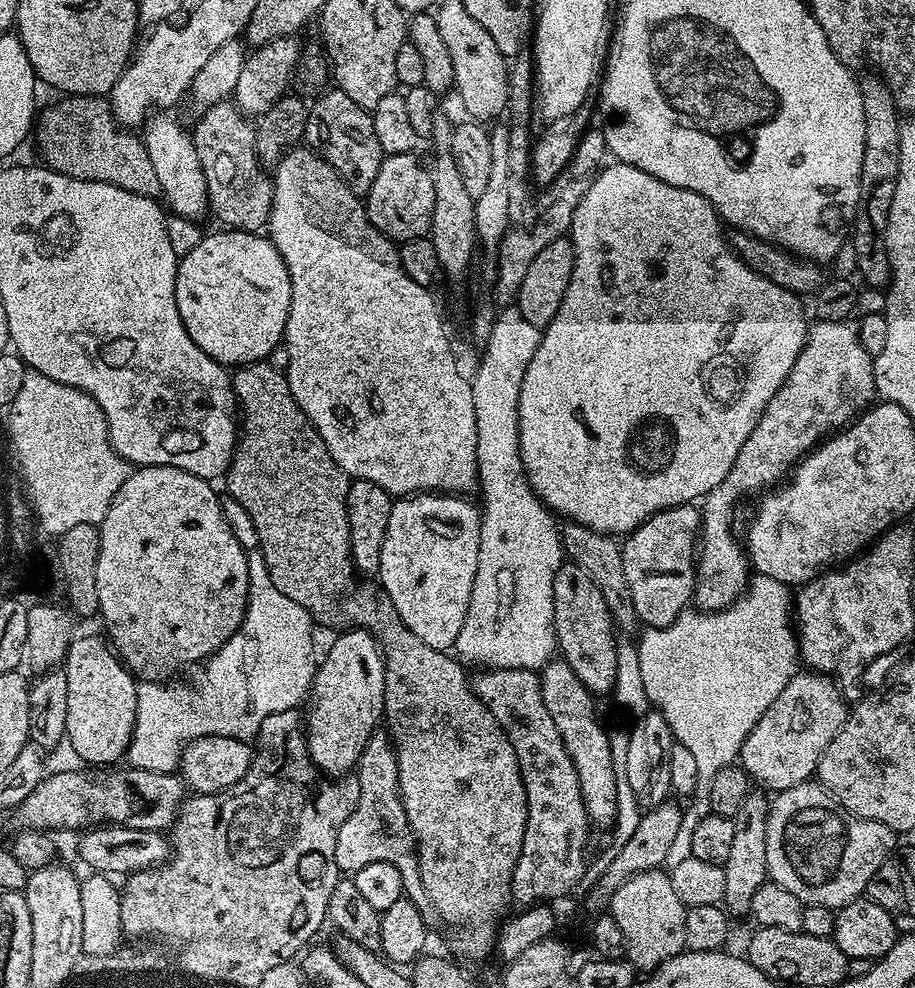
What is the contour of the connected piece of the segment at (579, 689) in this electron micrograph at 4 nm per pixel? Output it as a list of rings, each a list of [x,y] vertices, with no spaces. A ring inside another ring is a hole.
[[[553,658],[539,669],[542,702],[546,702],[546,710],[558,728],[562,746],[574,762],[574,770],[578,772],[578,786],[582,790],[582,802],[588,811],[588,819],[593,825],[611,825],[616,819],[616,771],[614,758],[610,754],[610,742],[606,728],[600,725],[596,717],[596,704],[593,693],[582,686],[580,679],[570,670],[570,666],[562,658]]]

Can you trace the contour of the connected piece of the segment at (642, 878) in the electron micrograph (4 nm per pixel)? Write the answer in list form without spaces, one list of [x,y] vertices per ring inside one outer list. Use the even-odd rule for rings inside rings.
[[[651,868],[626,878],[610,897],[611,904],[610,914],[622,929],[623,955],[637,970],[654,969],[663,960],[685,951],[686,906],[678,898],[667,871]]]

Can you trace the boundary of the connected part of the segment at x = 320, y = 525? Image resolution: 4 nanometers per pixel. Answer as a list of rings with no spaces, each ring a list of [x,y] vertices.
[[[261,362],[241,364],[231,377],[232,393],[236,395],[242,419],[238,424],[239,439],[226,473],[227,495],[242,502],[246,514],[250,514],[250,522],[254,522],[258,530],[258,550],[264,555],[266,570],[270,570],[270,582],[274,582],[286,598],[294,598],[317,625],[325,624],[335,630],[364,628],[376,637],[380,653],[384,655],[386,732],[396,749],[400,797],[416,840],[416,861],[422,874],[422,886],[426,886],[433,913],[452,927],[455,955],[480,960],[495,949],[500,911],[504,903],[509,903],[512,871],[518,854],[522,854],[528,811],[514,746],[494,714],[490,714],[488,707],[476,696],[470,676],[464,673],[465,665],[447,651],[426,646],[414,630],[406,627],[398,610],[394,610],[394,602],[390,602],[379,583],[359,584],[356,581],[358,569],[352,563],[347,506],[350,478],[336,465],[310,418],[306,418],[298,402],[294,402],[287,375],[272,364]]]

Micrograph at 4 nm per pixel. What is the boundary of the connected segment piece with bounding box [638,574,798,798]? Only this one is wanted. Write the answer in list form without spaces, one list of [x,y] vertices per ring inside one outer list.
[[[756,574],[749,579],[748,588],[741,596],[721,612],[686,610],[670,626],[645,627],[643,631],[639,633],[638,647],[648,703],[670,722],[673,741],[694,754],[696,790],[701,797],[707,798],[714,774],[739,757],[740,747],[750,730],[758,726],[758,718],[770,710],[770,702],[786,690],[790,678],[798,671],[793,593],[789,585]]]

